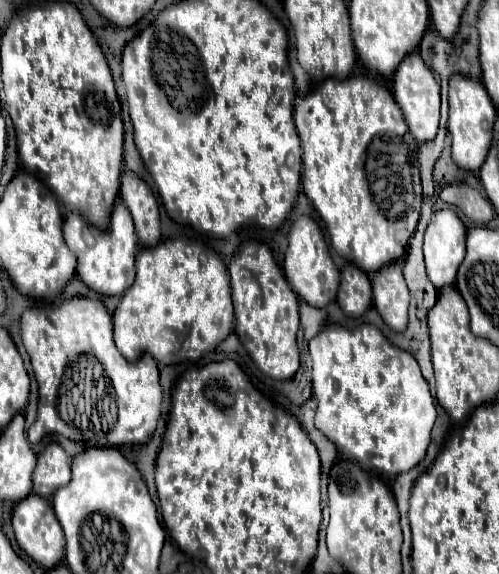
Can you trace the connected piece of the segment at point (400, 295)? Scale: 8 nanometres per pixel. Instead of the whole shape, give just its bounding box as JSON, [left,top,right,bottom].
[371,263,409,333]

